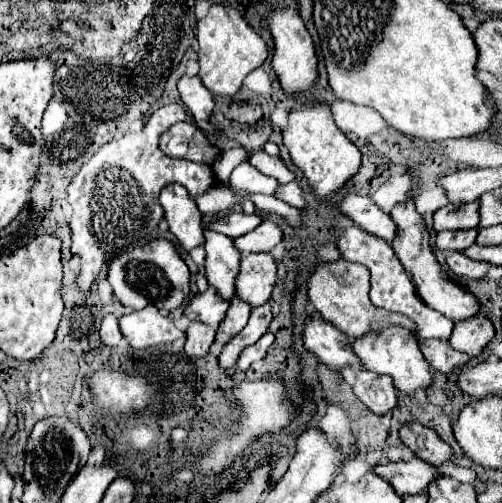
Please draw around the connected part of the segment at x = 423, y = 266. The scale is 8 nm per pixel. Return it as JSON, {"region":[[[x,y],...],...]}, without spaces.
{"region":[[[404,201],[400,205],[396,205],[392,209],[392,219],[398,227],[396,231],[396,237],[394,237],[394,253],[396,257],[400,259],[400,263],[404,265],[408,277],[414,281],[414,287],[416,287],[416,293],[420,295],[420,299],[440,311],[442,315],[446,315],[448,319],[452,321],[458,321],[458,319],[468,319],[472,315],[476,315],[480,311],[480,305],[478,305],[478,299],[462,285],[454,283],[446,273],[444,269],[440,267],[440,263],[436,261],[432,249],[430,249],[430,233],[426,231],[426,223],[422,219],[422,215],[414,209],[414,203],[412,201]]]}

